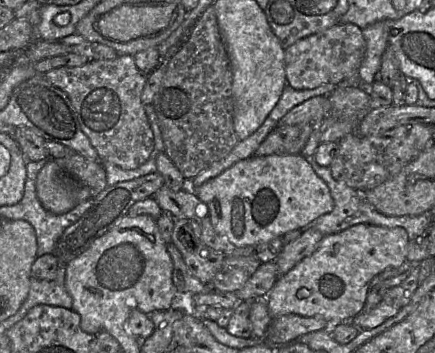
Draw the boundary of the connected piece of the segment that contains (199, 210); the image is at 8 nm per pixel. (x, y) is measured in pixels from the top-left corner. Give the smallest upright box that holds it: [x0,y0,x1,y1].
[153,186,208,221]

